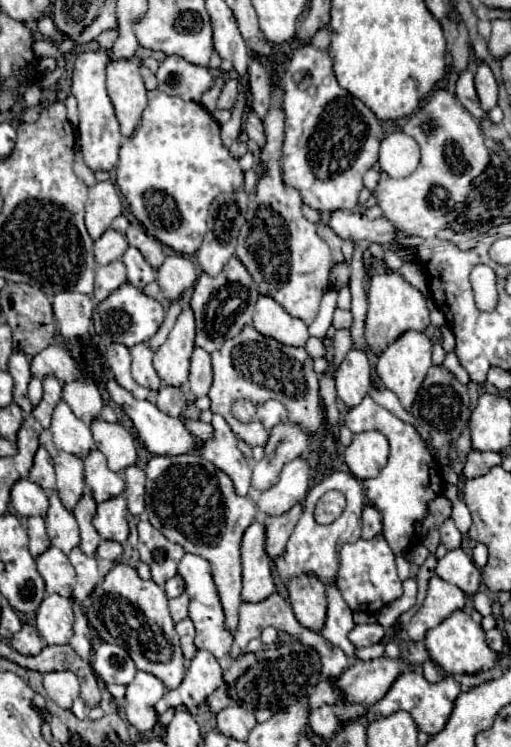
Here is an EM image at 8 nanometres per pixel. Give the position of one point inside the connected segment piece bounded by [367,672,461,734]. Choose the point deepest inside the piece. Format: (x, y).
(430, 705)

